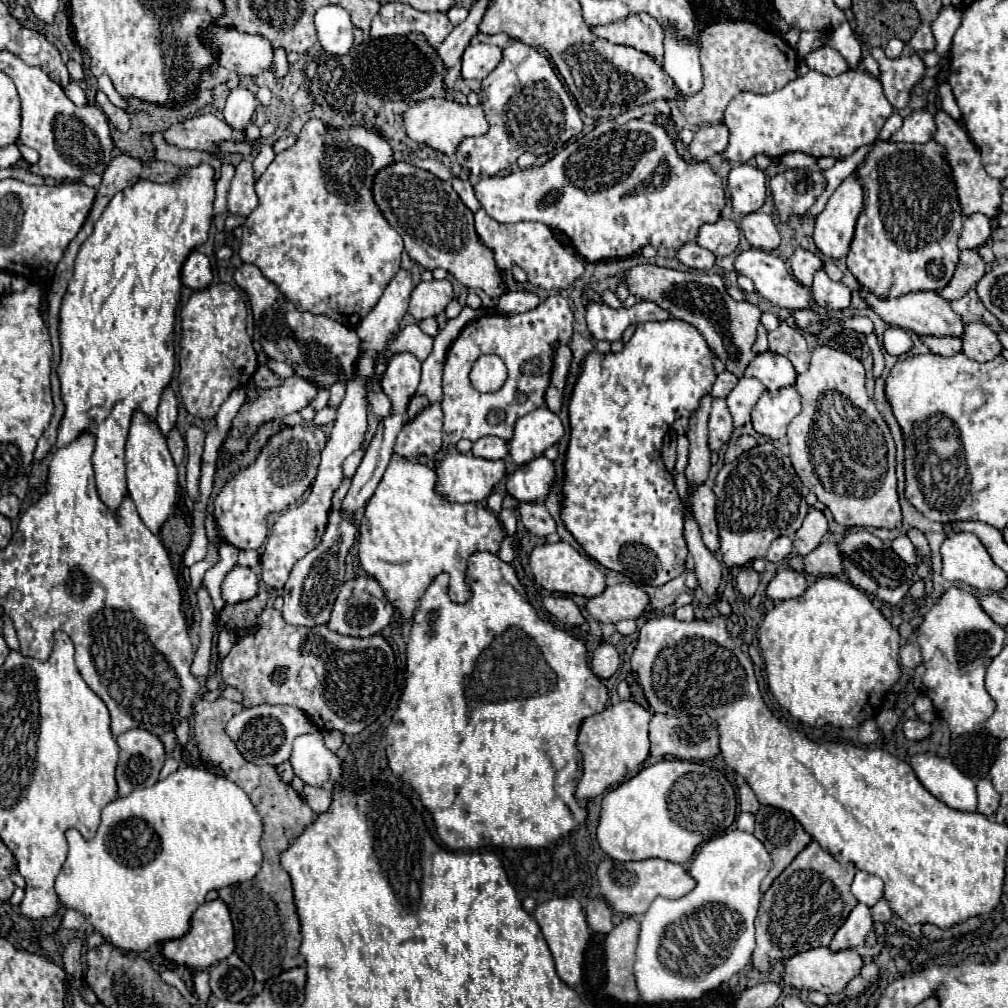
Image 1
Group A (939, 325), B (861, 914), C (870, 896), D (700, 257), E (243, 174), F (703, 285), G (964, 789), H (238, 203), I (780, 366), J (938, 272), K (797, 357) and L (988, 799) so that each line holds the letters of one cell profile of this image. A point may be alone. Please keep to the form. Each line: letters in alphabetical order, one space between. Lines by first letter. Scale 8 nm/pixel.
A
B
C
D
E H
F
G
I
J
K
L

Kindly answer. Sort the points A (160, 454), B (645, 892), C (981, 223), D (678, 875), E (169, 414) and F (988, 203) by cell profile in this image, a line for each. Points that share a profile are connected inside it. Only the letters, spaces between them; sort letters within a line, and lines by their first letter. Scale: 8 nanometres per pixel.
A
B D
C
E
F

